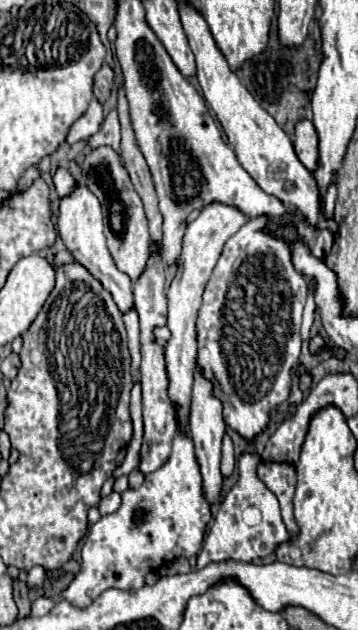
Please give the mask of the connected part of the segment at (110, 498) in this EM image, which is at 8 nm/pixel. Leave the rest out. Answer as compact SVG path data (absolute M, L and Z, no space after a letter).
M112 492L112 494L108 494L106 498L102 498L102 502L100 502L98 508L100 508L100 514L104 516L104 514L116 512L118 506L120 506L120 494L118 494L118 492Z

